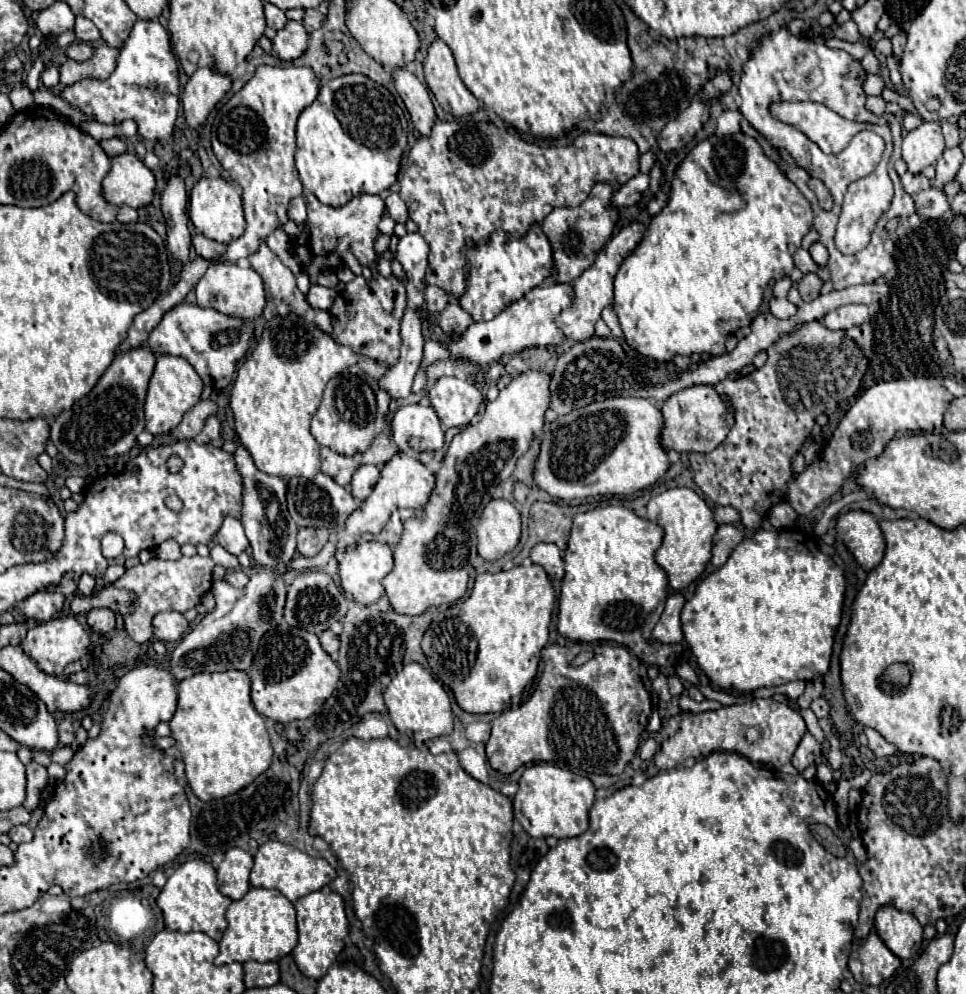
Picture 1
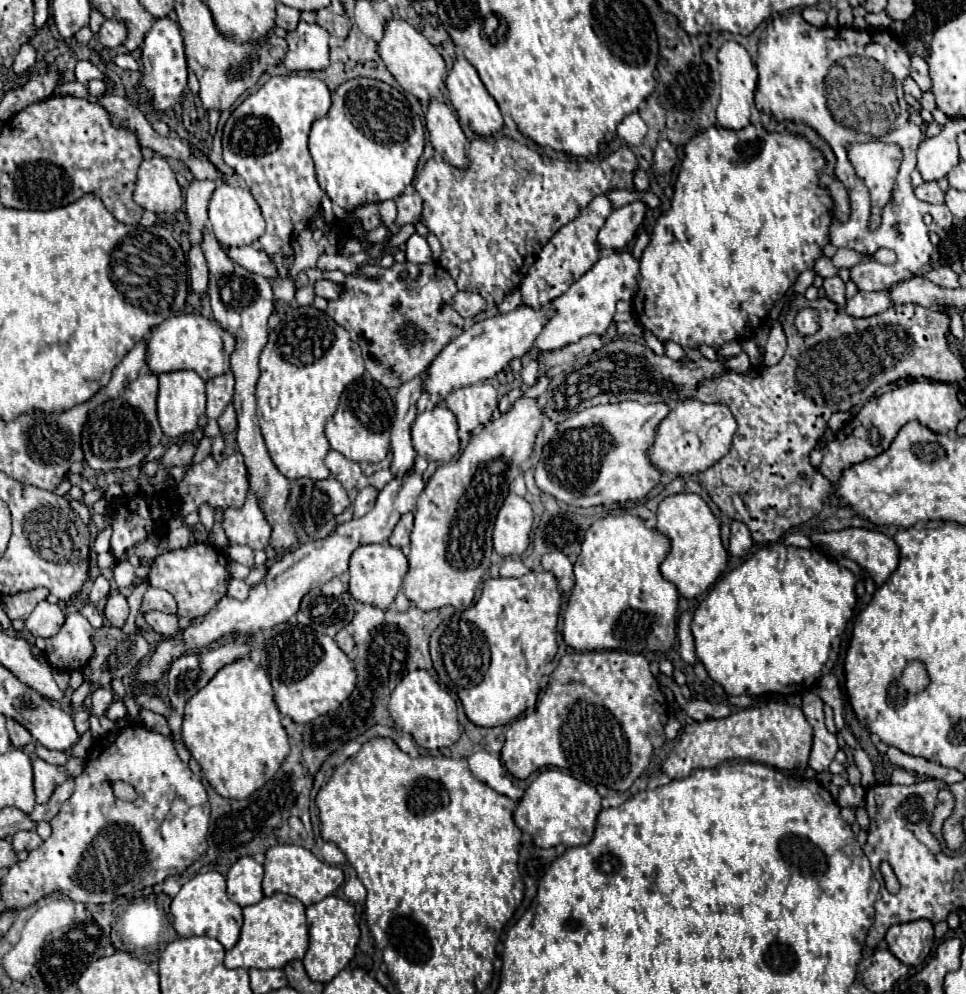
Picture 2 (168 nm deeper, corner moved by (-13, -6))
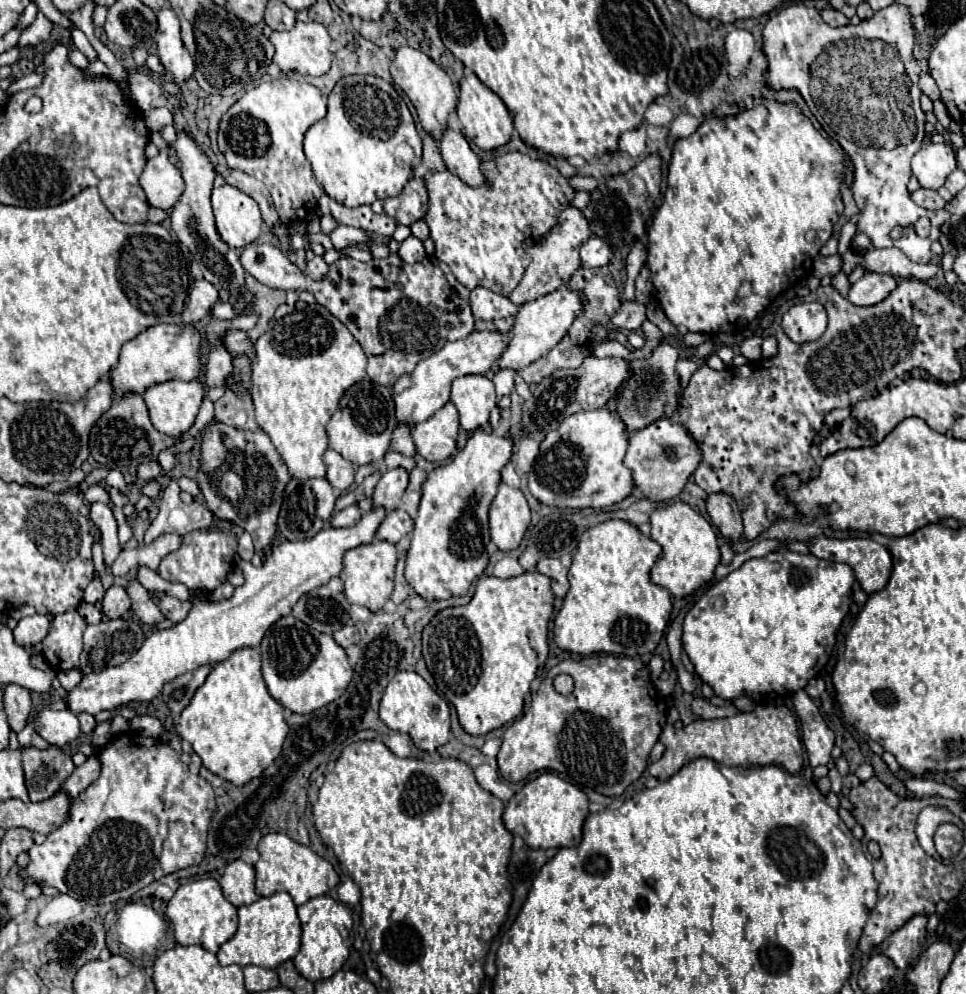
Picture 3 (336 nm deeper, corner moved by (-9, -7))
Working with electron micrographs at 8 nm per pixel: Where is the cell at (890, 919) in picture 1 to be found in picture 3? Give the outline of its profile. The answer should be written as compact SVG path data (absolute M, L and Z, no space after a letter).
M914 915L904 927L882 941L882 953L888 955L900 971L906 971L920 951L920 941L926 937L926 915Z

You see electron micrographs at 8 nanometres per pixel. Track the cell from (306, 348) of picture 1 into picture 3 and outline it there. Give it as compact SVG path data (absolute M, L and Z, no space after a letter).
M296 301L294 307L282 305L270 319L266 333L256 341L256 359L252 363L252 387L250 395L256 407L258 427L272 439L276 451L280 453L290 477L296 479L322 479L326 477L326 465L322 461L328 449L326 423L338 407L344 391L366 377L366 355L352 333L324 307L318 303L308 305Z

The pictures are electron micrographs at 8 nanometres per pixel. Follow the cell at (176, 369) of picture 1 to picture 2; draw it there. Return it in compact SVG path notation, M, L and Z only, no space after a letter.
M192 370L160 374L158 382L160 382L160 388L158 388L158 420L160 420L162 432L168 438L182 438L182 434L194 432L200 416L204 416L204 410L206 410L206 382Z

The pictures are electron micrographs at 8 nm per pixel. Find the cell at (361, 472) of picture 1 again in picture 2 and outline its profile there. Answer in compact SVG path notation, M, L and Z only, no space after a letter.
M372 486L362 488L362 490L358 492L356 500L354 500L354 516L360 518L360 516L368 514L368 510L372 510L372 506L374 506L374 502L376 502L376 496L378 496L378 492L376 492Z

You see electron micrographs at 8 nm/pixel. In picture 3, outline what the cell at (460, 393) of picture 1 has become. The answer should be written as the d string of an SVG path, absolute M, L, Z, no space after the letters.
M484 375L458 377L452 383L450 401L460 413L460 427L474 431L488 425L488 415L496 407L494 383Z

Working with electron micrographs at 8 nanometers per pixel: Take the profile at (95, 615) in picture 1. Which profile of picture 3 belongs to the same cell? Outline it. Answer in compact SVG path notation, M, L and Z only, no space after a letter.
M112 585L102 599L102 611L108 619L120 619L124 613L128 613L130 597L128 597L126 589L120 585Z

